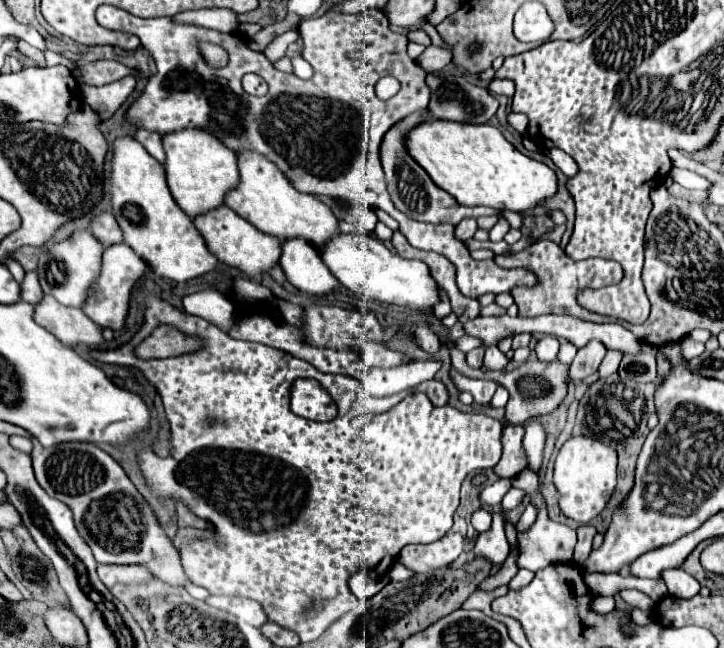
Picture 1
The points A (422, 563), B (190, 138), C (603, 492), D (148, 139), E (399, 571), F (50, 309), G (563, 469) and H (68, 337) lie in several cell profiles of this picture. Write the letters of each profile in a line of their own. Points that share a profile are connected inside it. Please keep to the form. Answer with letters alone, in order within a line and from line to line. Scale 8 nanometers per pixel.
A
B
C G
D
E
F H

